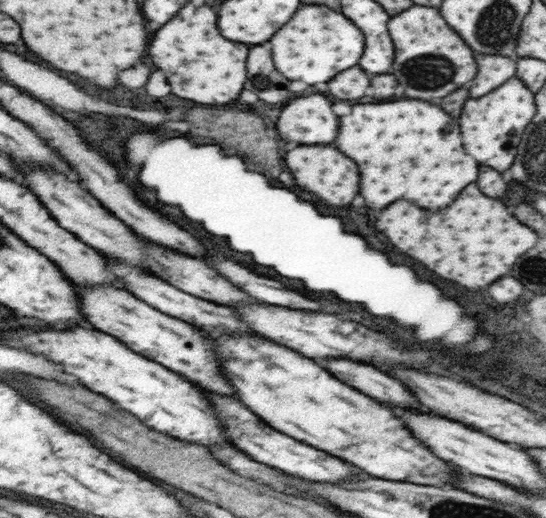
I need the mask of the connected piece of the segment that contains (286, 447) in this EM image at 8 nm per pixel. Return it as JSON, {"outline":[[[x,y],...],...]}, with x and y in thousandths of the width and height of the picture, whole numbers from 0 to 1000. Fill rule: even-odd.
{"outline":[[[377,759],[377,766],[396,782],[403,786],[403,809],[410,809],[410,824],[418,824],[418,840],[425,840],[425,847],[432,847],[432,863],[440,871],[447,871],[454,882],[469,886],[473,894],[484,894],[491,902],[502,902],[524,917],[535,917],[535,921],[546,921],[546,925],[557,925],[557,929],[575,929],[575,932],[623,932],[630,925],[641,925],[648,913],[637,909],[637,902],[615,886],[615,882],[604,882],[575,863],[564,863],[557,855],[546,855],[495,824],[487,824],[465,797],[458,797],[454,790],[443,790],[436,786],[436,774],[432,770],[421,770],[421,766],[407,766],[407,763],[396,763],[396,759]]]}

